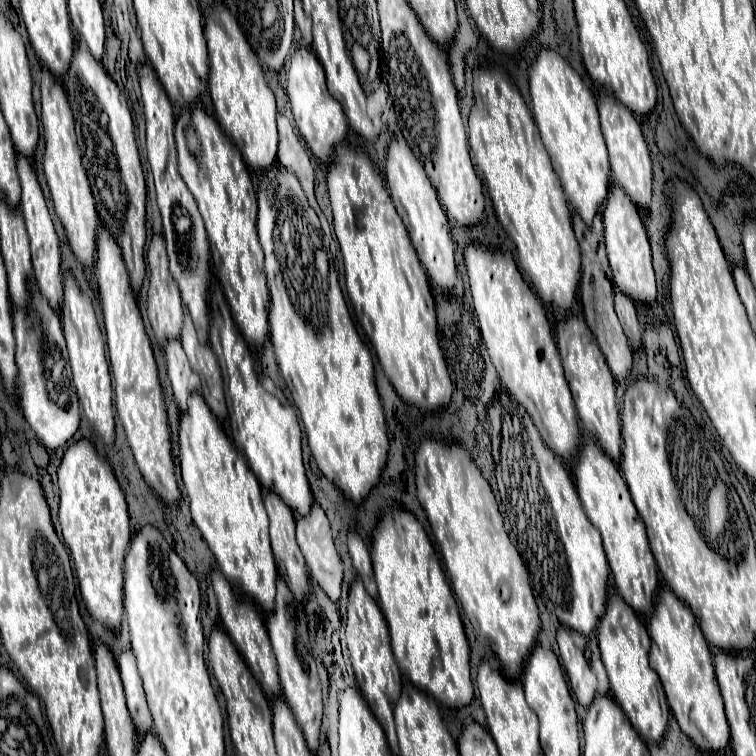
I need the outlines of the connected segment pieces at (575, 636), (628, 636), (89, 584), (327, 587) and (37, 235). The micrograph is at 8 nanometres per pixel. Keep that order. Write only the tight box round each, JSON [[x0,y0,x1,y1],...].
[[558,626,596,708],[598,590,670,742],[58,438,130,632],[296,502,342,602],[18,154,62,310]]

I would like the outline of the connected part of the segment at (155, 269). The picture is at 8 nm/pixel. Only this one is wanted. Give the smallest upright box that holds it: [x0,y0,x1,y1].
[148,234,182,346]

